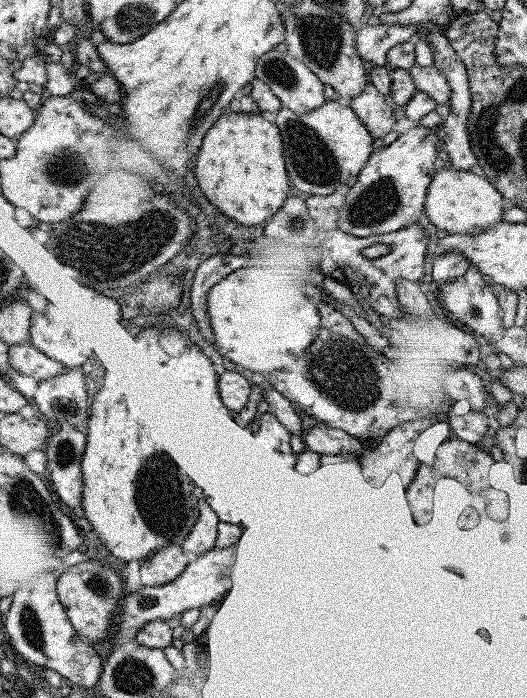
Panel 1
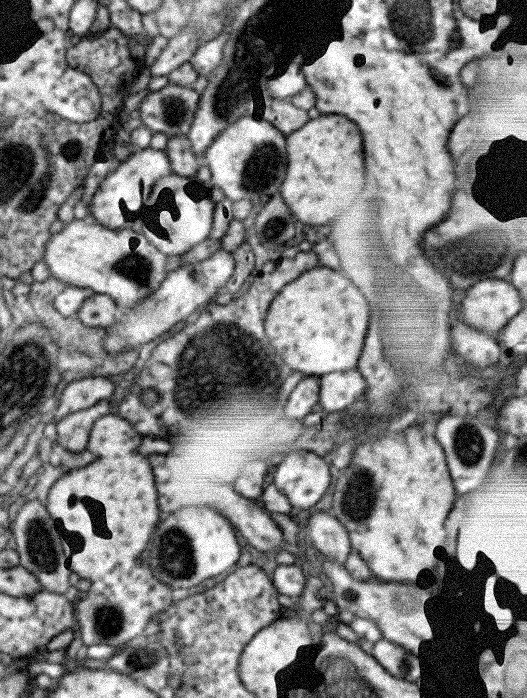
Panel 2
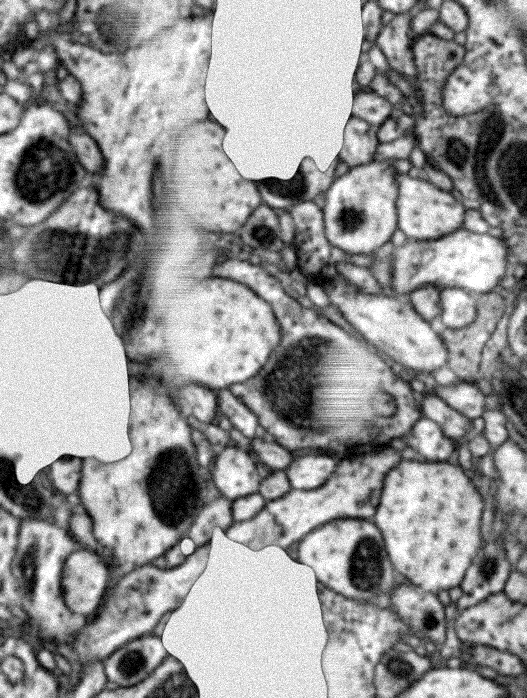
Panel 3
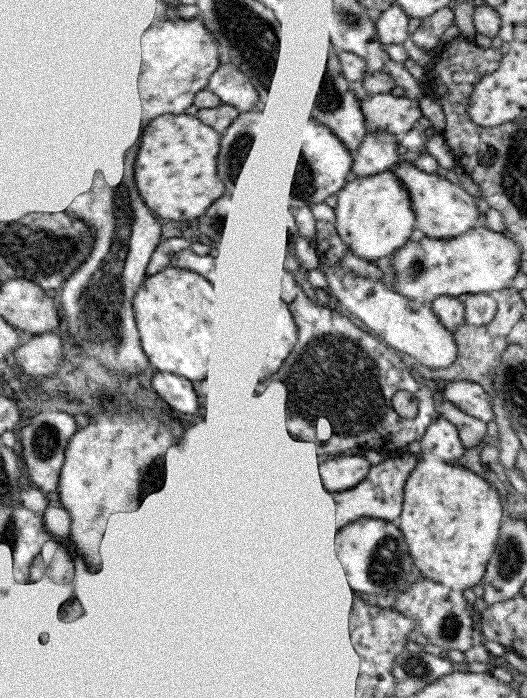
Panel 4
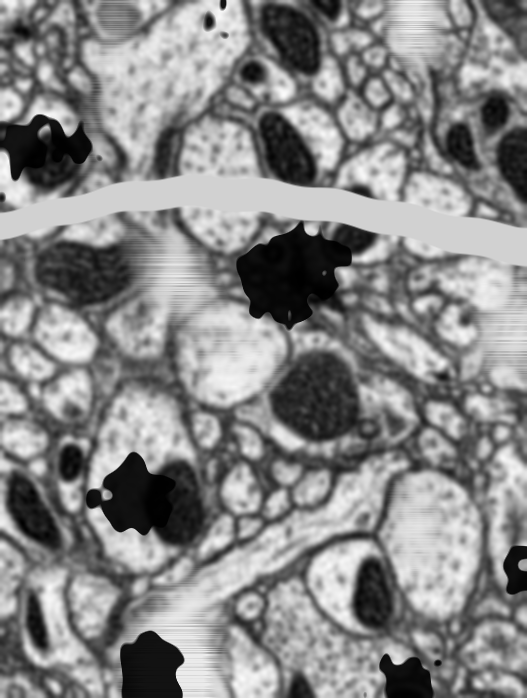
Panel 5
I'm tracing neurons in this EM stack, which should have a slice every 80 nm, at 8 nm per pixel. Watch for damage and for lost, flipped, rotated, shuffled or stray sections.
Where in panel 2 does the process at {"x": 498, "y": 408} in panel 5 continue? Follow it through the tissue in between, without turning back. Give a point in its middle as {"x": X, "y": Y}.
{"x": 83, "y": 394}

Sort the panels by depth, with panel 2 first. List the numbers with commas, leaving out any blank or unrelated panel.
2, 4, 3, 5, 1

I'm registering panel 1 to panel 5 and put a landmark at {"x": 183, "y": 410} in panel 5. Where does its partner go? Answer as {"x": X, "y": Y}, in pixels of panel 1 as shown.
{"x": 202, "y": 367}

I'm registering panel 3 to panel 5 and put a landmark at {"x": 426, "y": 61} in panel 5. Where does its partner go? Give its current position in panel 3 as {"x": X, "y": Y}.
{"x": 426, "y": 72}

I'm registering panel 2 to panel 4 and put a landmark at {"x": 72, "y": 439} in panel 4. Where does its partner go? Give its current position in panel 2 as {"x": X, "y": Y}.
{"x": 438, "y": 441}

